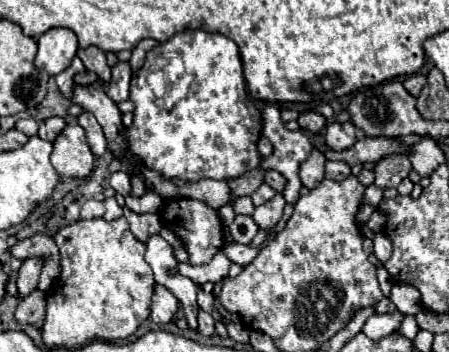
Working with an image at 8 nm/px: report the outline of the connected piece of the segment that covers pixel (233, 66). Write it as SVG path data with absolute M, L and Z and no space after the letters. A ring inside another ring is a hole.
M185 30L175 34L171 40L157 44L145 58L145 64L131 78L129 100L135 104L133 124L127 128L127 146L129 150L151 170L163 172L167 178L181 178L187 182L199 182L201 178L237 178L259 166L261 154L257 150L257 140L261 136L261 112L249 100L243 78L243 64L239 48L233 40L217 32L205 30ZM167 52L179 52L183 58L183 78L177 82L157 80L157 88L149 88L149 70L157 68L157 58Z

